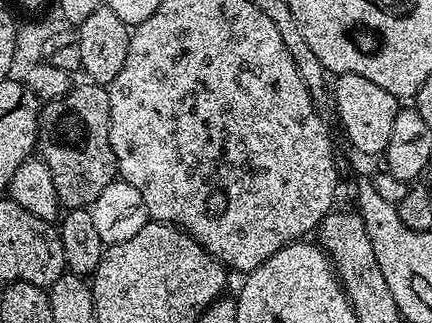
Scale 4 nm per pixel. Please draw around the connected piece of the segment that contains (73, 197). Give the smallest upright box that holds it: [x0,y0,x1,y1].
[36,84,118,210]

